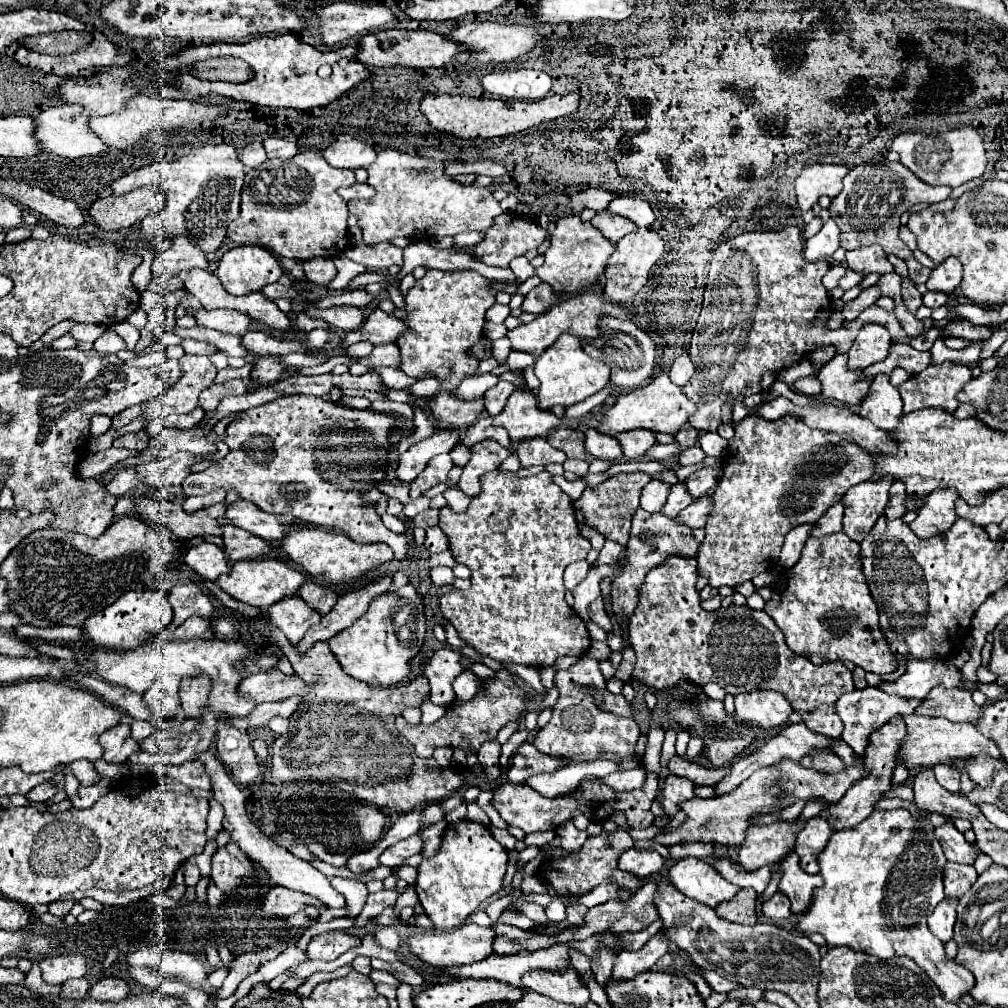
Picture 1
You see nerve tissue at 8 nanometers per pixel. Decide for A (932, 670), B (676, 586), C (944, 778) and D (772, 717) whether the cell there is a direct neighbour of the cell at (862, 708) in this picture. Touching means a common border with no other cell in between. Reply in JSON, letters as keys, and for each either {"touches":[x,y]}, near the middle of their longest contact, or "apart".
{"A":{"touches":[898,695]},"B":{"touches":[837,712]},"C":"apart","D":"apart"}

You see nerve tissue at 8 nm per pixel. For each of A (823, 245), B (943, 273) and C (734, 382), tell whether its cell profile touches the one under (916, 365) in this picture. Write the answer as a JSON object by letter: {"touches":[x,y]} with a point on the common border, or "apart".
{"A":"apart","B":"apart","C":{"touches":[902,342]}}

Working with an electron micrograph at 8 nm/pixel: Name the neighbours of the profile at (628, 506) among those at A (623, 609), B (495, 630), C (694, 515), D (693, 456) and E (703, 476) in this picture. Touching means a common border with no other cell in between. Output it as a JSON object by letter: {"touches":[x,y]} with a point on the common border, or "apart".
{"A":{"touches":[630,527]},"B":{"touches":[574,509]},"C":"apart","D":"apart","E":"apart"}

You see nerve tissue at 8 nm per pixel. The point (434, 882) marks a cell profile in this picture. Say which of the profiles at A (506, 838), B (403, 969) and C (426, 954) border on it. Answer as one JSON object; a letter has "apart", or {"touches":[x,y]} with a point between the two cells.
{"A":{"touches":[497,840]},"B":"apart","C":{"touches":[448,930]}}

